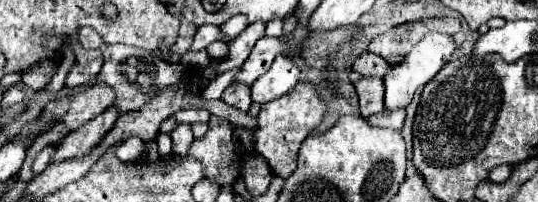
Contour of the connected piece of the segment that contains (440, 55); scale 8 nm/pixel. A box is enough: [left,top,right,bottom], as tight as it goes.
[385,31,459,109]

